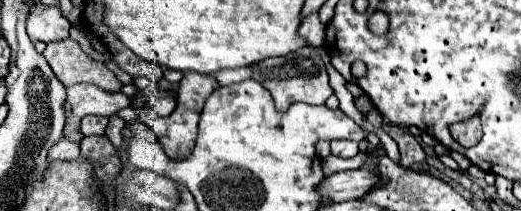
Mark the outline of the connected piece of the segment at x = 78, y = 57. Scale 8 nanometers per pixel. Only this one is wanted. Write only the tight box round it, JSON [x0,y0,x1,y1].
[42,37,122,91]

